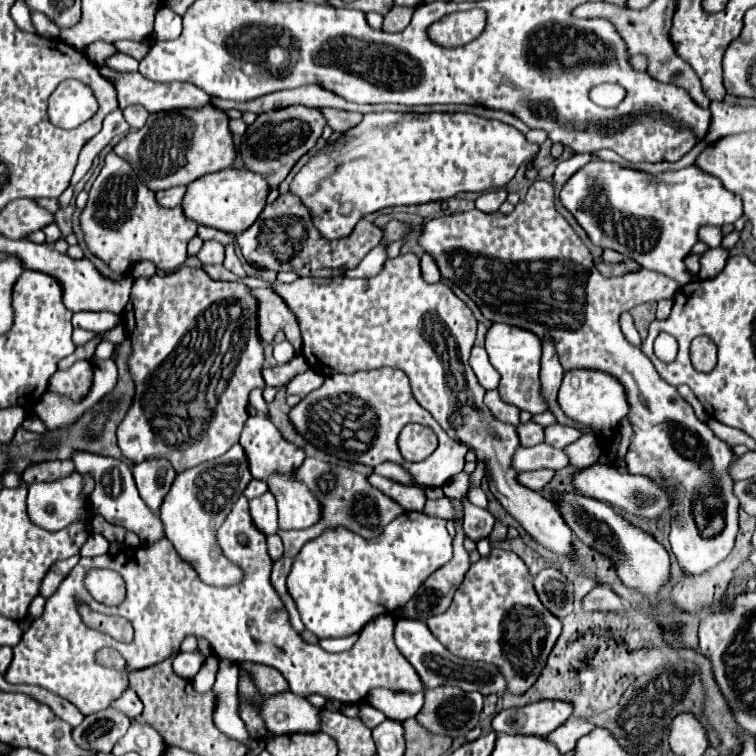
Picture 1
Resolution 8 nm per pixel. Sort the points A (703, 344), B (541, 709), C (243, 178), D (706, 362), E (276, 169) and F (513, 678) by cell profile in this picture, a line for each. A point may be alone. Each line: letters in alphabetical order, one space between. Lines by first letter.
A D
B
C
E
F

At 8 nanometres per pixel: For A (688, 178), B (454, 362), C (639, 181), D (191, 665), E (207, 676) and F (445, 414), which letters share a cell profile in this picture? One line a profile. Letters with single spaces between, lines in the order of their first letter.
A C
B F
D
E

